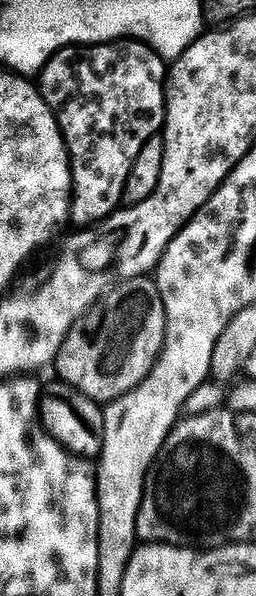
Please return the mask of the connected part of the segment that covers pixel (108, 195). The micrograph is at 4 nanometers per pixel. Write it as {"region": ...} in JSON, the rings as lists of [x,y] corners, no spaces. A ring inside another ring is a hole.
{"region":[[[114,41],[98,43],[96,45],[78,45],[64,47],[49,58],[49,64],[39,72],[39,90],[47,105],[57,117],[57,124],[61,126],[61,135],[65,138],[65,148],[69,150],[69,167],[73,170],[73,198],[69,200],[69,219],[77,229],[92,227],[101,223],[119,210],[125,197],[127,177],[131,173],[131,165],[135,165],[135,157],[143,150],[143,145],[151,141],[151,137],[158,134],[165,125],[165,80],[167,78],[167,63],[148,43],[140,41]]]}

